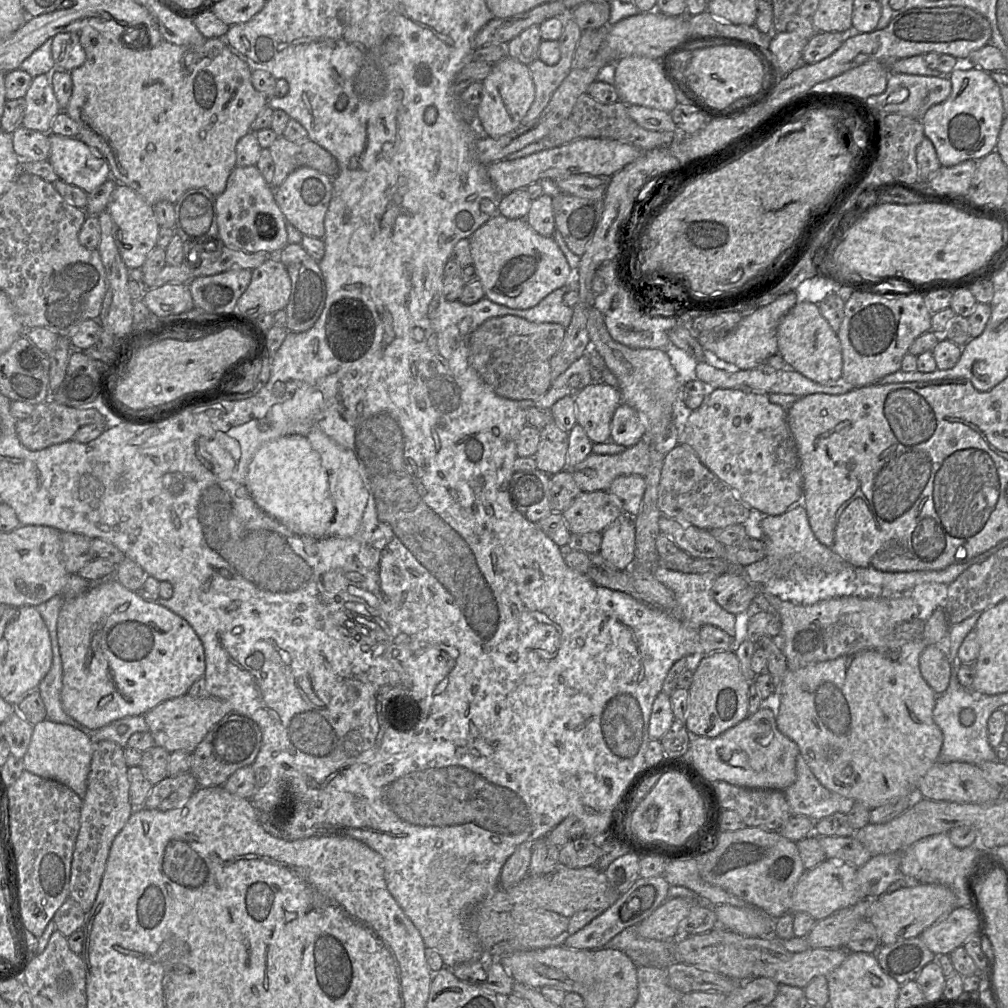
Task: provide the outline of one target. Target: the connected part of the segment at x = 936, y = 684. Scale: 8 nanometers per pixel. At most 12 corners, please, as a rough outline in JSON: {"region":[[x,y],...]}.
{"region":[[945,643],[920,655],[922,677],[937,695],[947,690],[951,666]]}

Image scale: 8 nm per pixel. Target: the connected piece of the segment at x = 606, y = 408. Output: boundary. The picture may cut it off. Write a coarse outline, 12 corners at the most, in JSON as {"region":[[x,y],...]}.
{"region":[[592,382],[574,392],[577,423],[592,443],[611,439],[617,387]]}

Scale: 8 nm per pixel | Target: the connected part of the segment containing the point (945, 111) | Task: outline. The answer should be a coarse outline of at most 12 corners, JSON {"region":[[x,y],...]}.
{"region":[[957,59],[949,97],[921,120],[943,167],[995,151],[990,73]]}

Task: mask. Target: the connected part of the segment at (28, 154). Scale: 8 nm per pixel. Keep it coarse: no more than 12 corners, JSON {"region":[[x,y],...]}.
{"region":[[20,125],[12,144],[21,161],[49,158],[48,133]]}

